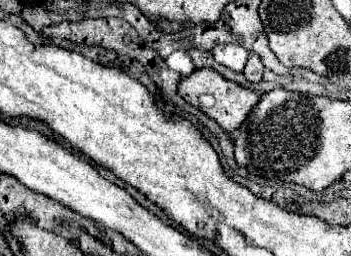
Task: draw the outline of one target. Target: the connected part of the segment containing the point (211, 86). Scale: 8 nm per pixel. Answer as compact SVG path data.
M202 68L202 70L194 70L190 76L182 78L178 82L178 94L192 106L200 108L206 116L210 116L212 120L216 120L220 124L220 128L228 134L232 134L236 128L240 128L240 124L244 122L244 118L248 116L248 112L252 110L254 104L258 104L260 94L254 90L248 90L236 82L228 82L226 78L222 78L216 70L210 68Z

